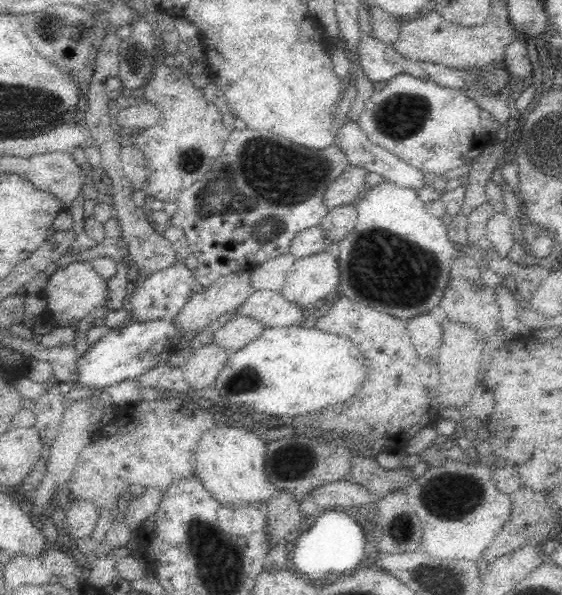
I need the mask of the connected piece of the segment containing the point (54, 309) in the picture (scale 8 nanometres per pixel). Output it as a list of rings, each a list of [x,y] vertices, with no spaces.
[[[74,261],[57,269],[48,279],[47,286],[42,289],[41,296],[46,298],[48,309],[43,320],[54,326],[66,326],[81,320],[104,304],[108,295],[107,281],[98,275],[92,261]]]

